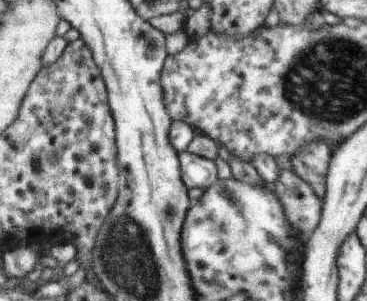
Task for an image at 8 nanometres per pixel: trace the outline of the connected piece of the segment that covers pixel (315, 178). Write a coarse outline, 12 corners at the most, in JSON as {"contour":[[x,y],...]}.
{"contour":[[312,141],[291,157],[293,171],[318,198],[328,187],[330,145]]}

